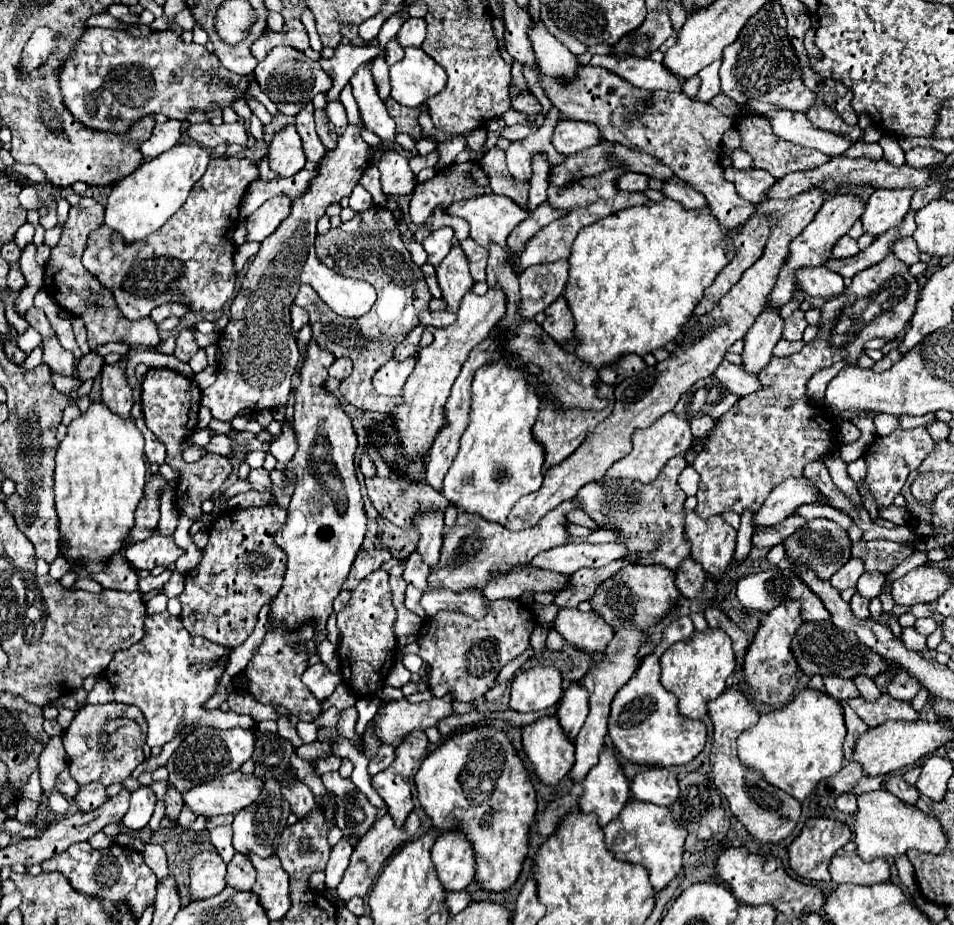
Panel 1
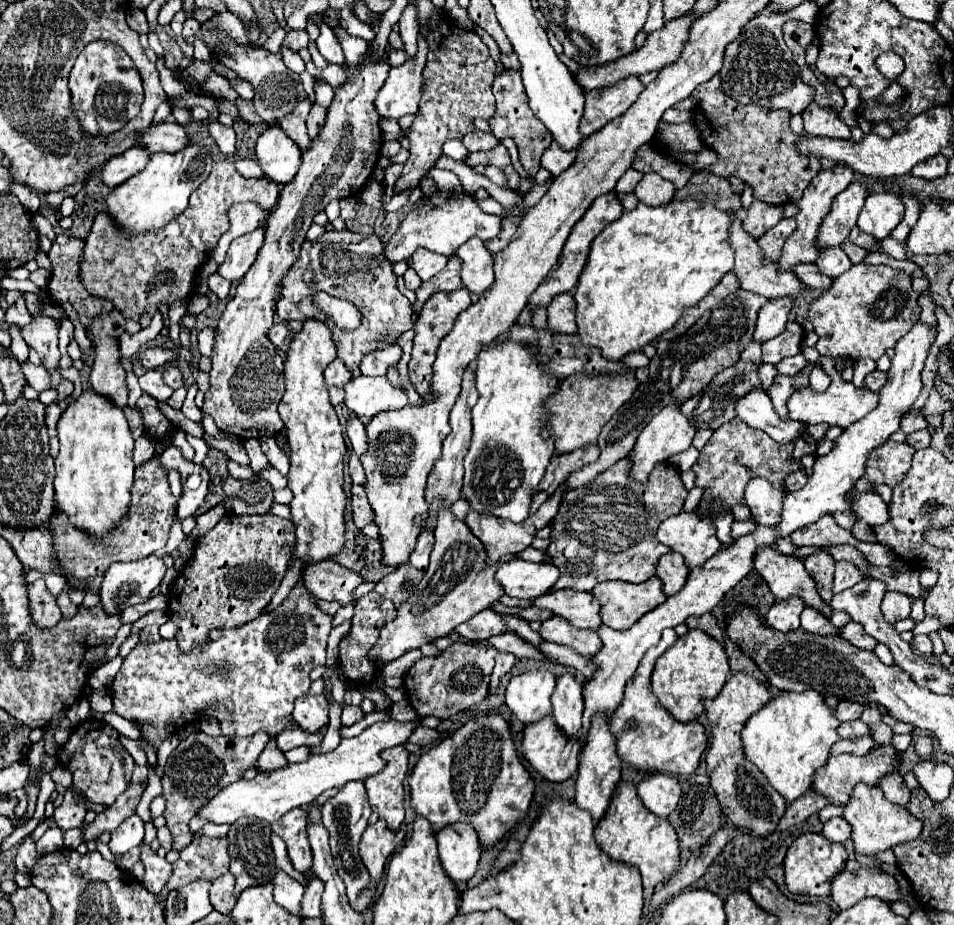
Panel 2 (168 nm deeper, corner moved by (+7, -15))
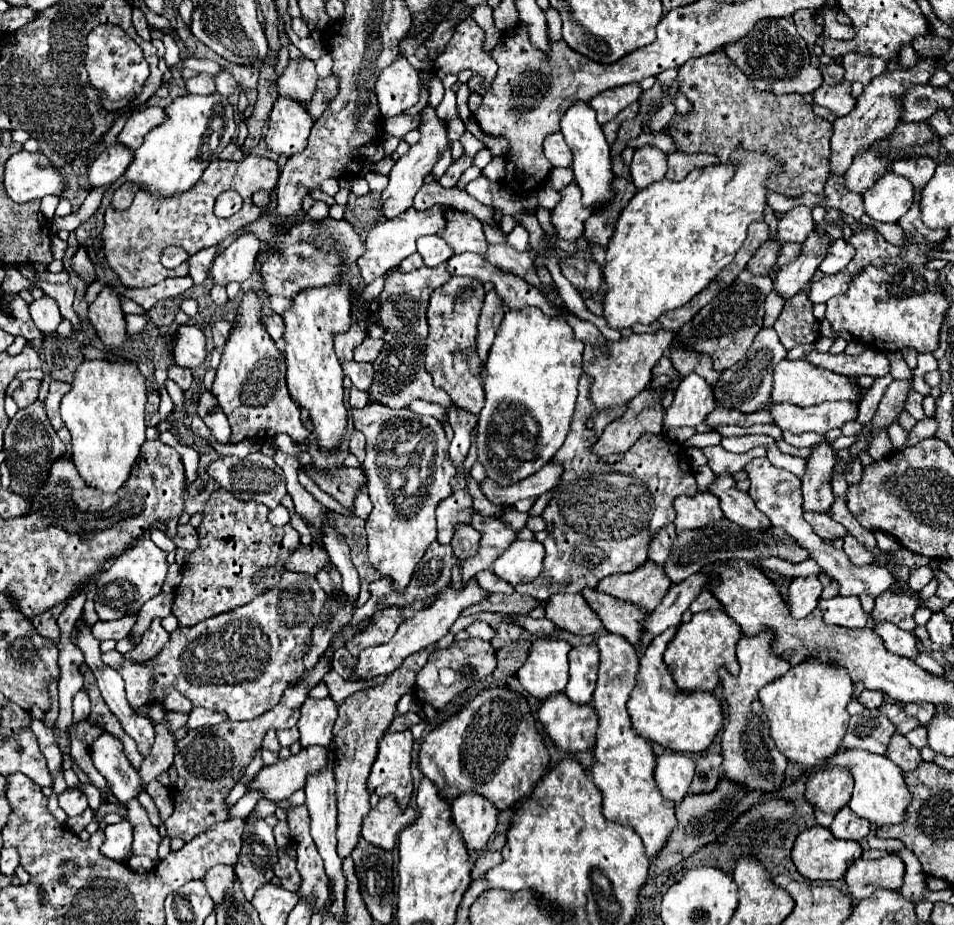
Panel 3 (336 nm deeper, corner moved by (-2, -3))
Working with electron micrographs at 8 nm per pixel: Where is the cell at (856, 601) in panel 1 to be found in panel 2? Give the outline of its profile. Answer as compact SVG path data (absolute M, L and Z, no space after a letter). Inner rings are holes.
M854 621L846 623L844 627L840 627L840 637L850 641L852 645L856 645L858 649L870 649L872 651L876 647L876 639L866 635L866 631L862 631L862 625L854 623Z

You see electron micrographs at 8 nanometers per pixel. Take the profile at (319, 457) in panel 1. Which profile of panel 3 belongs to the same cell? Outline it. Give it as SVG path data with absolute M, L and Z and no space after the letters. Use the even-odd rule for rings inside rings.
M343 279L319 287L305 289L291 299L291 307L283 313L285 321L285 363L287 363L287 387L291 399L309 411L309 417L315 425L319 443L323 449L331 451L345 435L347 427L347 411L343 405L343 369L333 351L333 335L339 331L347 331L351 325L351 289Z

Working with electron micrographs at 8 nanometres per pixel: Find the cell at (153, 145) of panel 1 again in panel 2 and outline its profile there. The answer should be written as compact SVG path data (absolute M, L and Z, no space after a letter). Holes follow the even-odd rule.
M134 147L134 149L124 151L122 155L116 155L114 159L106 161L102 167L104 183L110 189L124 183L126 179L130 179L132 175L142 171L150 163L150 157L152 157L152 153L146 147Z

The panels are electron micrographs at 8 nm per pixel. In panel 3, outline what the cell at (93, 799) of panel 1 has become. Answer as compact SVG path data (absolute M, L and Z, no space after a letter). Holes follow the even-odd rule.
M65 789L61 795L59 795L59 807L69 815L81 815L89 805L87 805L87 797L83 791L79 789Z

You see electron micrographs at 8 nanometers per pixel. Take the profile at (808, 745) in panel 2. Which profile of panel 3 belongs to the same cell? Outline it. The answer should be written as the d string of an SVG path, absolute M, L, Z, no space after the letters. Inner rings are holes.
M805 659L791 667L783 677L771 681L759 691L765 715L771 723L771 737L789 761L813 767L831 757L843 739L849 723L847 703L853 699L855 685L845 667L823 663L821 659Z

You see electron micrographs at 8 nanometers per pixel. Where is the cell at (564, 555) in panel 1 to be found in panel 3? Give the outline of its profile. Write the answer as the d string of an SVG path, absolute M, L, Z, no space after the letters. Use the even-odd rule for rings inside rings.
M513 541L493 563L493 573L511 585L529 583L543 569L545 547L539 541Z

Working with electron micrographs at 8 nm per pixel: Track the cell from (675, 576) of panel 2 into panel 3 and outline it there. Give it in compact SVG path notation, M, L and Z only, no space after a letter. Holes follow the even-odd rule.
M669 523L667 527L661 527L649 543L649 553L647 553L649 561L663 565L667 561L667 553L671 549L671 543L675 541L675 535L677 535L677 531L675 531L673 523Z

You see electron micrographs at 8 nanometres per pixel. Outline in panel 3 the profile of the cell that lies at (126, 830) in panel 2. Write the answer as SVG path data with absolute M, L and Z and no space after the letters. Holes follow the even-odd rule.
M125 819L121 823L107 825L105 827L105 843L101 845L101 853L107 859L125 863L125 859L131 853L131 839L133 839L131 823L127 823Z

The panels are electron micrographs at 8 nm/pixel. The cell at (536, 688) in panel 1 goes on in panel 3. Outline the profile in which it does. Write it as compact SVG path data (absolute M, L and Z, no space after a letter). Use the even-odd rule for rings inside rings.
M539 639L527 661L517 671L519 683L537 699L547 699L567 685L567 653L571 645L563 639Z

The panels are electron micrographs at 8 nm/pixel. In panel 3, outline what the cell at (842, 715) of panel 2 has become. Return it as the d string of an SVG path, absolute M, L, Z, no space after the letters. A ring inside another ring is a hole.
M865 689L857 697L857 701L861 705L865 705L865 707L881 707L883 705L883 691L869 691L869 689Z

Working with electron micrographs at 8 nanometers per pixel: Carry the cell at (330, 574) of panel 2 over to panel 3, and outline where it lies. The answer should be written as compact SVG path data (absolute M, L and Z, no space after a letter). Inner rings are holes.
M317 543L311 545L299 545L291 557L285 561L285 571L297 571L297 573L307 573L307 575L317 575L319 569L325 567L325 563L329 561L329 555L323 547L319 547Z

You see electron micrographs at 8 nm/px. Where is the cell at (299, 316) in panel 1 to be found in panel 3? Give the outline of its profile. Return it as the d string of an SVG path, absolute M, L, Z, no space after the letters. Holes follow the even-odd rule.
M273 313L273 315L265 317L263 323L265 323L265 329L267 329L267 333L271 335L273 341L277 341L277 339L283 337L283 319L281 319L281 315Z

